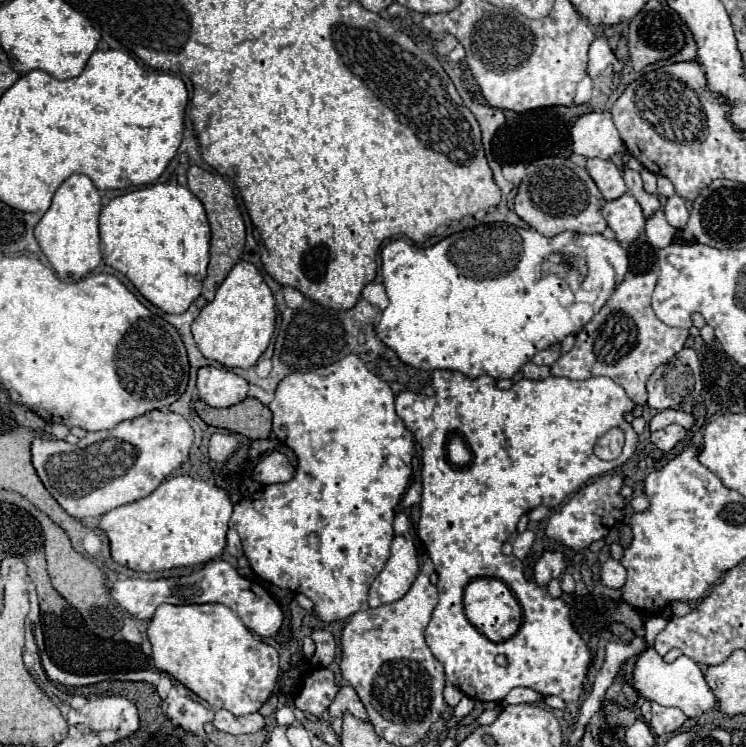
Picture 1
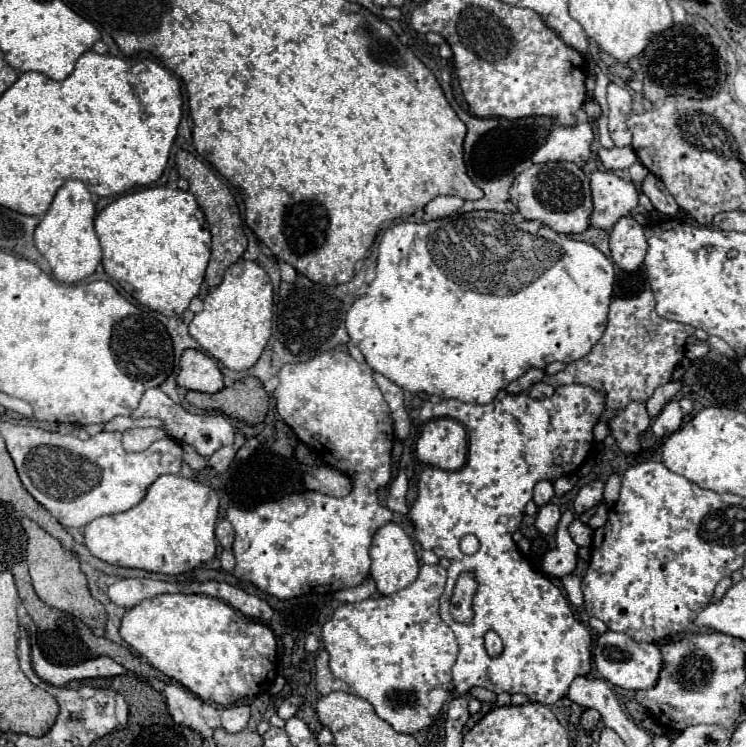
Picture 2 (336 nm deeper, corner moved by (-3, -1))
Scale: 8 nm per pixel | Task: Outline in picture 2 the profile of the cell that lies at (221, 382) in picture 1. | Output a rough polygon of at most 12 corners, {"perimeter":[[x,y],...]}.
{"perimeter":[[197,349],[181,357],[177,385],[219,393],[223,375],[213,357]]}

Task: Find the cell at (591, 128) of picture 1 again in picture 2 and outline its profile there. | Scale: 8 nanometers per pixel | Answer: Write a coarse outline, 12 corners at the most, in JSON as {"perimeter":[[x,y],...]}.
{"perimeter":[[583,109],[571,127],[557,125],[533,163],[573,161],[591,155],[593,127]]}

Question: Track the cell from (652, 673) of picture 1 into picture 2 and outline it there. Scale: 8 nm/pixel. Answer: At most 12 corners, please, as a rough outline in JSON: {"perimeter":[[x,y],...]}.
{"perimeter":[[607,631],[595,639],[593,661],[603,679],[623,689],[651,689],[663,655]]}

